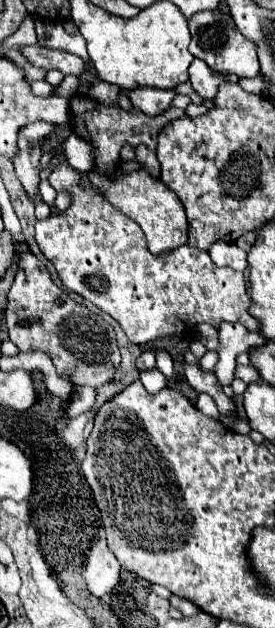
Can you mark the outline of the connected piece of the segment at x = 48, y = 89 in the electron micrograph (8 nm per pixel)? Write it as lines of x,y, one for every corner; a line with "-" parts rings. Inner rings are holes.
29,81
29,87
31,87
31,91
35,93
35,95
39,95
39,97
51,97
53,95
53,85
49,85
47,81

